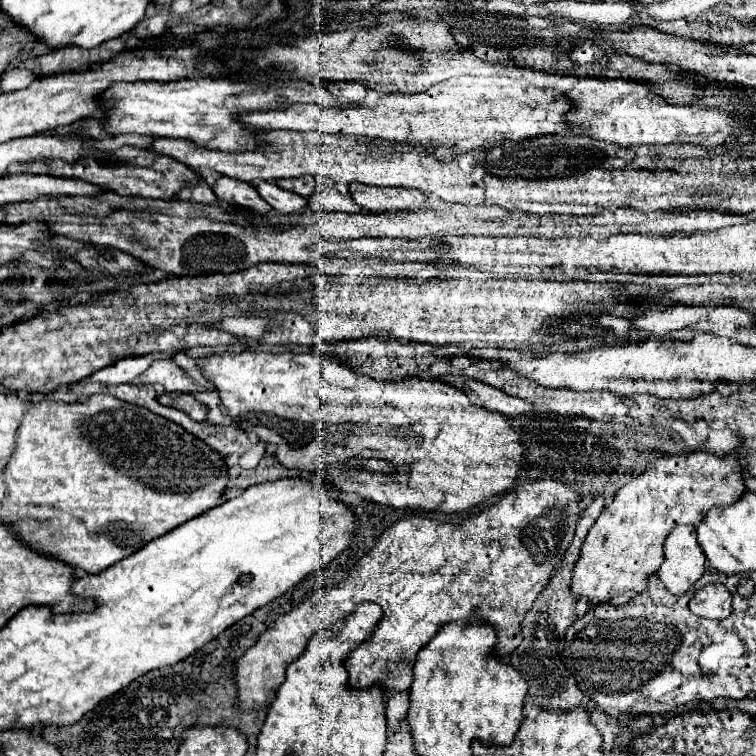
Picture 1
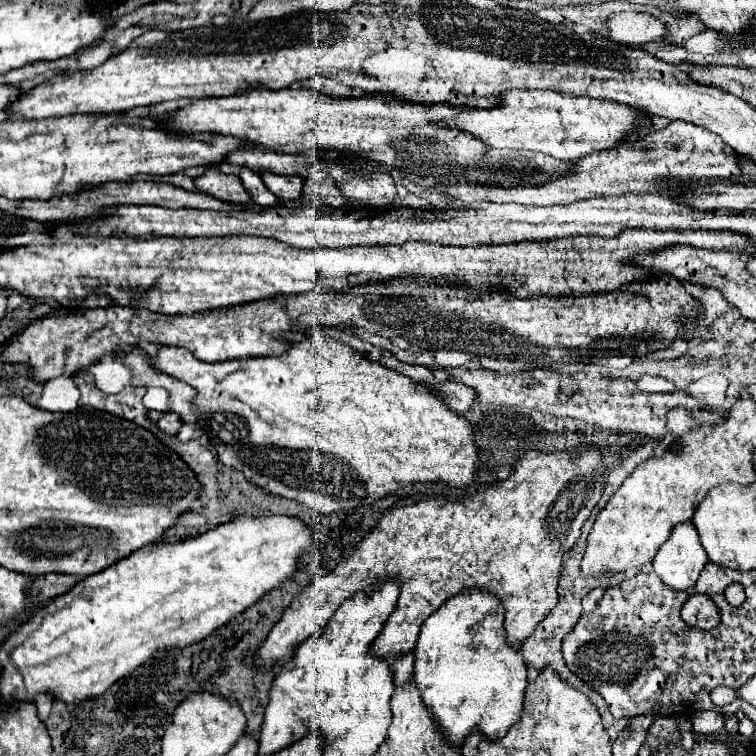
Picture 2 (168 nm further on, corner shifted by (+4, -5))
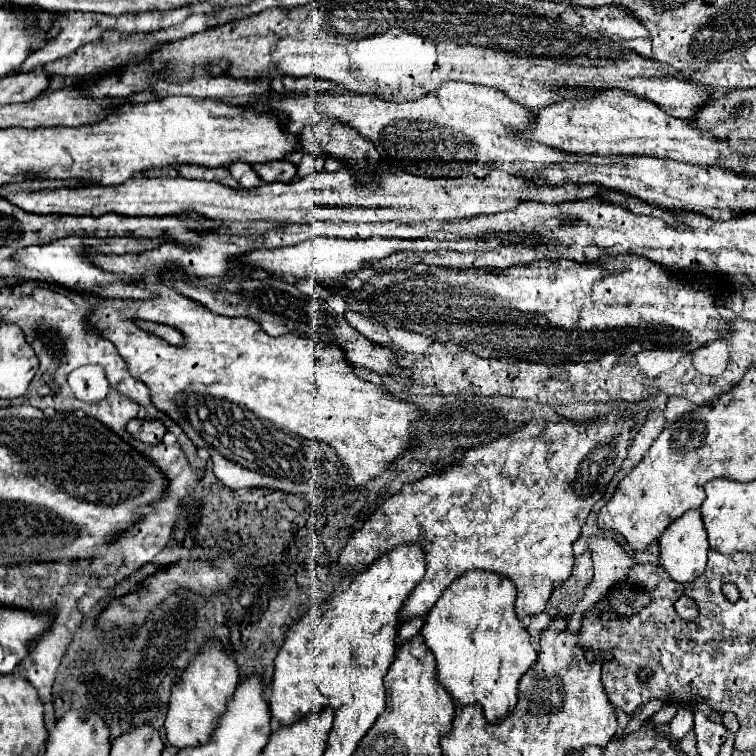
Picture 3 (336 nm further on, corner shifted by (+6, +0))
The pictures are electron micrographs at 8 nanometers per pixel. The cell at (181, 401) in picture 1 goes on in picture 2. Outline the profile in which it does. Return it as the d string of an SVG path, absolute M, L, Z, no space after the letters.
M147 411L147 417L151 419L151 421L155 421L157 423L157 427L163 431L163 433L167 433L167 435L175 435L177 431L179 431L179 427L183 425L181 423L181 419L179 419L179 415L177 413L159 413L159 411Z

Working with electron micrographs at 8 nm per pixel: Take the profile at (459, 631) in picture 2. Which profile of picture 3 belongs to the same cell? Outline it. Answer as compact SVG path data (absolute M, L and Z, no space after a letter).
M469 570L459 576L435 602L425 618L421 636L425 646L433 652L437 662L437 680L453 696L453 702L463 708L467 704L481 704L485 718L497 722L507 718L517 704L519 678L535 666L537 652L523 622L515 614L515 586L505 576L487 570Z

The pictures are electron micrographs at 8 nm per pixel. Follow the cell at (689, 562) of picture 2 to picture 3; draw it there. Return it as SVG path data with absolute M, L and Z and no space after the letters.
M689 510L683 516L679 516L675 522L671 522L659 538L659 548L661 548L661 562L659 564L675 582L689 584L691 580L699 578L705 572L707 552L709 552L709 542L707 542L707 532L703 528L701 512Z

